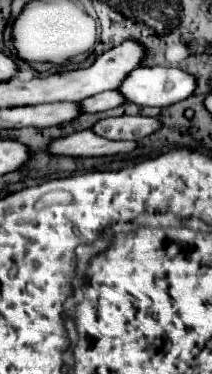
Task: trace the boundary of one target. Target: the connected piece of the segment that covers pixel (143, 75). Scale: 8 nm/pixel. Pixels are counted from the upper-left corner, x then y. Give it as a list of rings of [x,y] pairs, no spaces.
[[[138,66],[124,78],[118,92],[138,106],[170,106],[192,96],[194,88],[194,76],[180,68]]]

